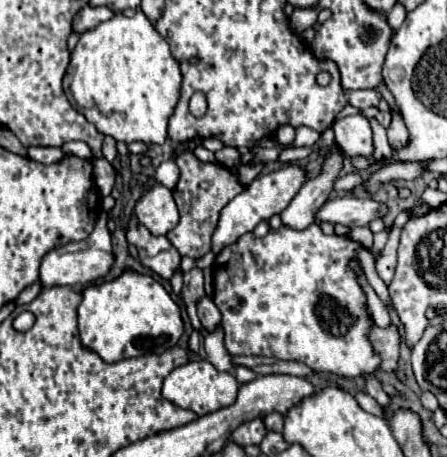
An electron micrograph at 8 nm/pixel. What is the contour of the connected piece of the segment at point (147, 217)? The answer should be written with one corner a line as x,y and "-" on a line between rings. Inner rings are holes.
155,185
135,205
139,223
143,223
153,235
167,235
179,221
179,209
175,205
171,189

